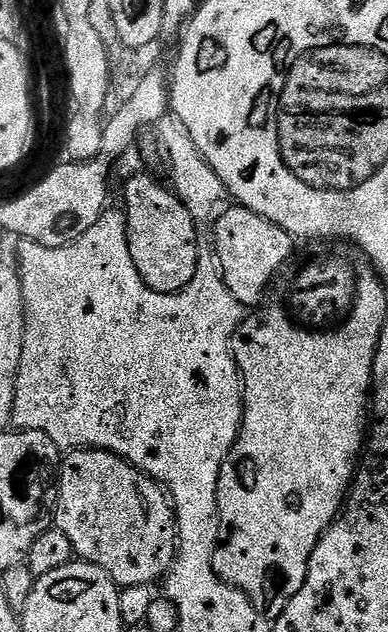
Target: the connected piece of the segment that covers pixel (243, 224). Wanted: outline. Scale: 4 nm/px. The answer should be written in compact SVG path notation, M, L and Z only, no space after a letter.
M238 204L232 205L217 219L213 233L215 251L217 256L221 256L223 283L229 288L231 297L236 298L245 308L262 307L268 297L267 289L271 281L278 276L279 269L290 260L294 252L296 239L277 224Z

